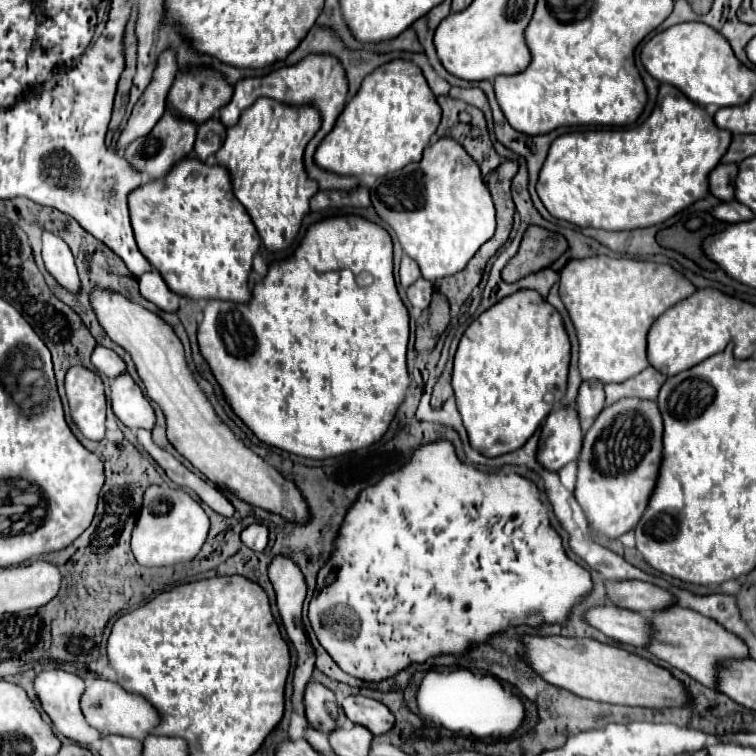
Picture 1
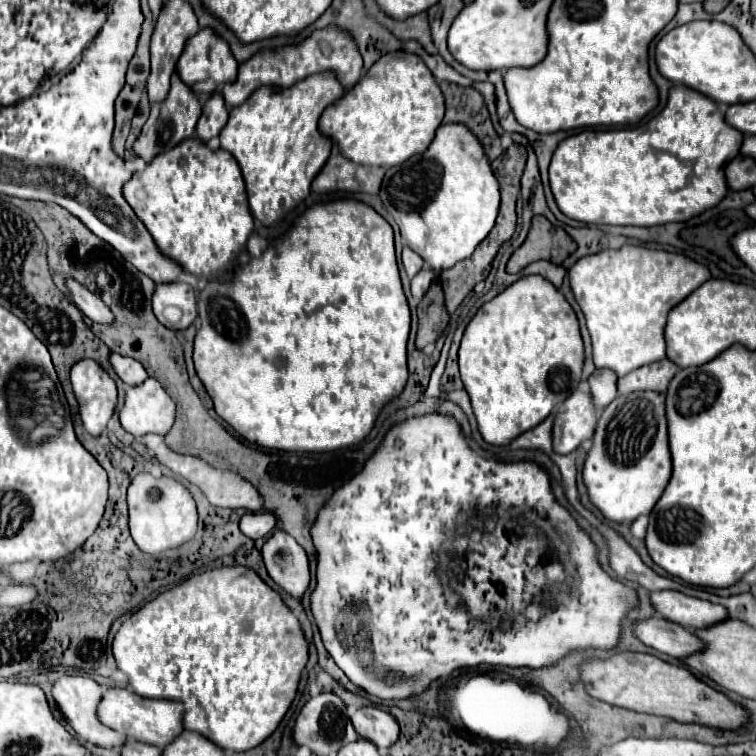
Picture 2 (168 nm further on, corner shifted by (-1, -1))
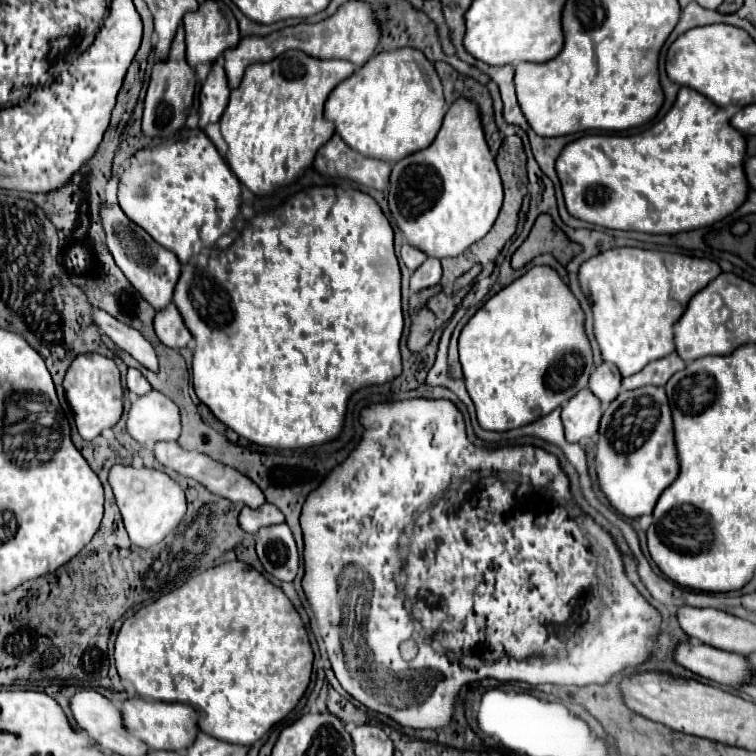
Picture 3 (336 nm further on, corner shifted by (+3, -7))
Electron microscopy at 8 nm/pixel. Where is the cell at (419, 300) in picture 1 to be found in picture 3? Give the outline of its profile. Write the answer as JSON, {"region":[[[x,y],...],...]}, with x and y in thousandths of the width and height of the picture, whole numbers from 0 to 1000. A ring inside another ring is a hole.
{"region":[[[565,343],[546,364],[544,364],[544,372],[541,372],[541,380],[544,380],[544,388],[552,388],[552,385],[560,385],[565,380],[573,380],[578,377],[583,369],[583,348],[578,343]]]}

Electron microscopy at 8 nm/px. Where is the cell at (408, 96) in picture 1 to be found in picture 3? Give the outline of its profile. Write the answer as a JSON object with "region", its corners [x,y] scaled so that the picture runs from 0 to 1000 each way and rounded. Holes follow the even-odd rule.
{"region":[[[544,62],[491,75],[462,104],[448,110],[430,136],[430,157],[435,157],[443,165],[443,173],[467,200],[512,216],[525,216],[549,200],[565,197],[565,192],[573,189],[583,168],[586,152],[589,152],[589,134],[575,89],[570,81],[565,81],[565,75],[557,67]]]}

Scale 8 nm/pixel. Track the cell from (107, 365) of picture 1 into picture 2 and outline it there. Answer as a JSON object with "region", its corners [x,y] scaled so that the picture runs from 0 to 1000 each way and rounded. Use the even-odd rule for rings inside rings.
{"region":[[[149,467],[147,470],[147,480],[149,480],[149,488],[155,491],[155,496],[168,509],[184,509],[184,507],[189,507],[197,499],[194,491],[192,491],[192,485],[184,478],[173,475],[173,472],[163,472],[163,470]]]}

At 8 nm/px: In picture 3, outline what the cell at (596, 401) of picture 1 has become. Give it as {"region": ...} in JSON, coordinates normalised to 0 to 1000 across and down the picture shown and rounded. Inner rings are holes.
{"region":[[[808,480],[792,483],[779,499],[779,515],[800,541],[821,517],[821,496],[816,485],[808,485]]]}

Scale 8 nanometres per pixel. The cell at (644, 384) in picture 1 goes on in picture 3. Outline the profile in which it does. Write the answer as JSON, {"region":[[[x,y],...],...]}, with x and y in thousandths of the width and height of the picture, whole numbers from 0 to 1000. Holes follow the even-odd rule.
{"region":[[[888,467],[880,475],[861,478],[856,485],[851,485],[851,491],[845,491],[845,493],[840,493],[835,499],[827,499],[824,501],[824,515],[835,517],[835,515],[853,512],[853,509],[877,512],[888,501],[888,496],[901,491],[903,485],[906,485],[906,480],[896,472],[896,467]]]}

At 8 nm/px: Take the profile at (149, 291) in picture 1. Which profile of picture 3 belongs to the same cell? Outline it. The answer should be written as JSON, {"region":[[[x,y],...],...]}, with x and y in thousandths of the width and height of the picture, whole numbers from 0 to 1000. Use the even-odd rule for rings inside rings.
{"region":[[[224,401],[221,406],[216,406],[205,414],[202,430],[205,430],[208,446],[221,459],[239,462],[239,459],[247,459],[247,454],[253,451],[253,440],[245,433],[242,419],[237,417],[237,409],[234,409],[231,401]]]}

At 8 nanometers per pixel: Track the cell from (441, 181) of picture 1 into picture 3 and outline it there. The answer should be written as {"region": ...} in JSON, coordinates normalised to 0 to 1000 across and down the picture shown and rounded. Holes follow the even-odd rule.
{"region":[[[604,131],[594,142],[575,187],[565,197],[552,200],[549,205],[541,205],[538,210],[522,216],[517,226],[515,237],[517,284],[525,300],[530,303],[533,313],[538,316],[538,321],[560,332],[565,340],[591,343],[615,335],[626,321],[631,321],[636,313],[647,308],[660,284],[663,269],[665,269],[663,234],[642,189],[631,142],[628,136],[618,136],[618,131]]]}

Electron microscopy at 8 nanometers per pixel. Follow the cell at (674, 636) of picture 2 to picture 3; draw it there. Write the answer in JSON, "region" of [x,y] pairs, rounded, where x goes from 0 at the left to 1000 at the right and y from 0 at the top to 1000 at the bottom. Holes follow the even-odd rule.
{"region":[[[914,845],[898,848],[890,858],[890,872],[896,880],[917,888],[925,896],[935,896],[954,906],[970,909],[983,898],[983,888],[988,888],[988,877],[983,877],[983,866],[964,864],[956,858],[946,858]]]}

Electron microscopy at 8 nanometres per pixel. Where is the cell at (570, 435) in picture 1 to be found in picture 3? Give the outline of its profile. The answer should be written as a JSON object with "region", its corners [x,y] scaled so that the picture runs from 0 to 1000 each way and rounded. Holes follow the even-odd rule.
{"region":[[[771,515],[758,528],[753,528],[742,541],[742,557],[747,565],[747,581],[753,586],[766,586],[769,581],[784,578],[790,573],[795,554],[795,533]]]}

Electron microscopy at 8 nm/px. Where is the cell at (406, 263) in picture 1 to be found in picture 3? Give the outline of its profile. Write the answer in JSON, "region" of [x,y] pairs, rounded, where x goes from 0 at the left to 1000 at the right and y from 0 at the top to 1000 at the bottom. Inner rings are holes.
{"region":[[[536,321],[536,324],[530,327],[530,343],[533,343],[533,348],[538,351],[538,356],[546,361],[565,340],[562,340],[554,329],[549,329],[549,327],[544,327],[544,324]]]}

